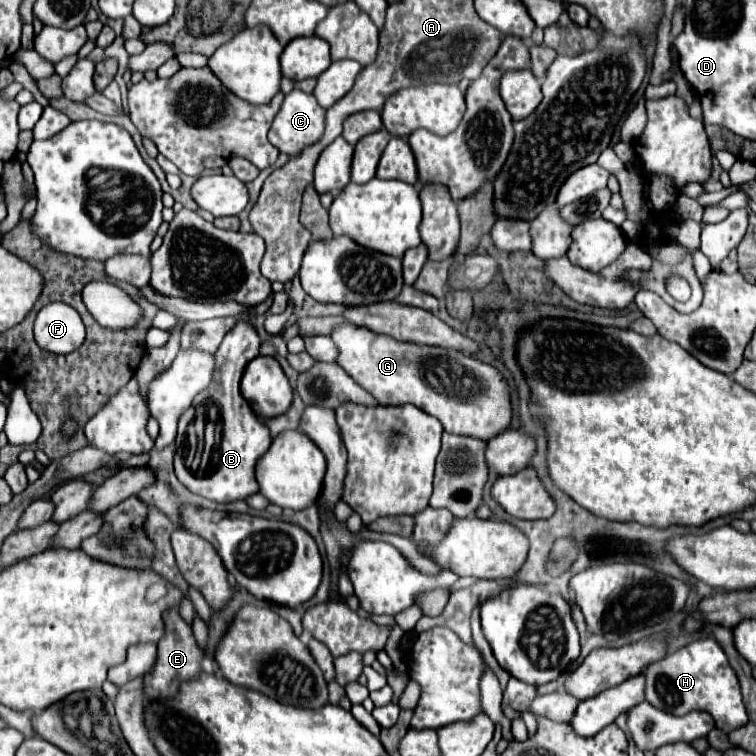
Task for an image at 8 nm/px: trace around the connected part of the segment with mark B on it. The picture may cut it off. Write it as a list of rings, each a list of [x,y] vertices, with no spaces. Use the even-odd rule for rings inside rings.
[[[239,320],[223,338],[215,352],[215,376],[213,384],[201,392],[193,406],[181,416],[175,438],[175,474],[195,494],[201,494],[215,502],[235,502],[259,490],[255,480],[255,464],[269,450],[269,428],[253,414],[249,404],[239,392],[239,380],[243,368],[259,354],[257,330]]]

